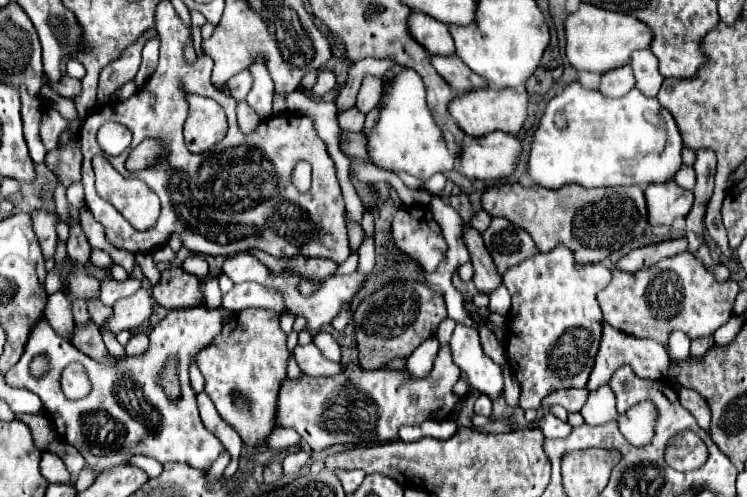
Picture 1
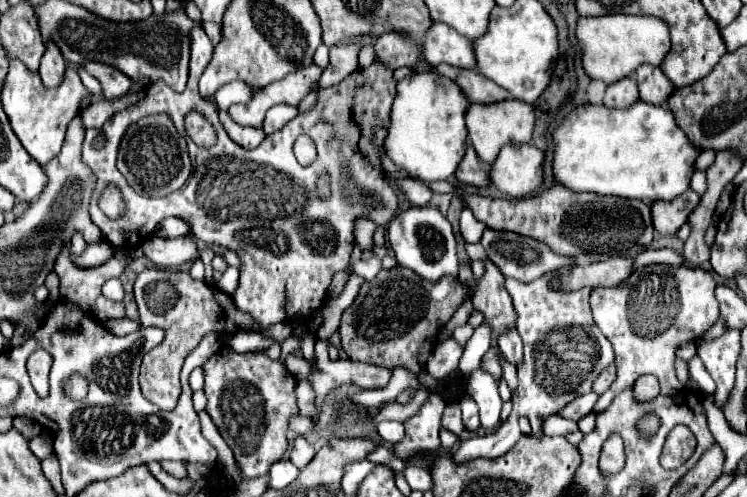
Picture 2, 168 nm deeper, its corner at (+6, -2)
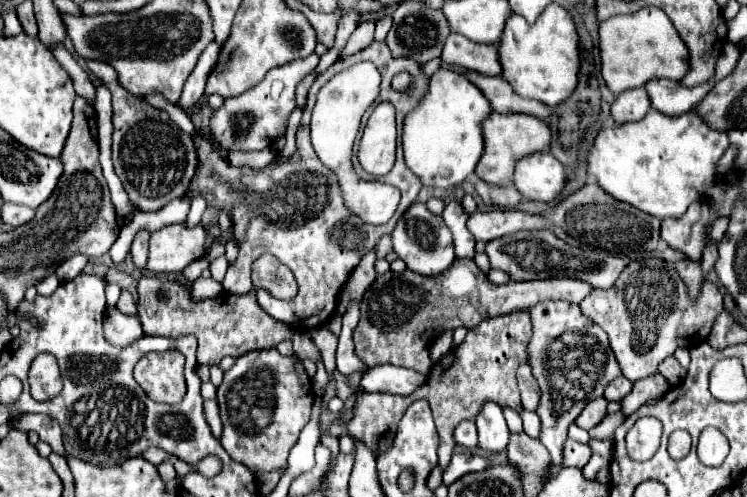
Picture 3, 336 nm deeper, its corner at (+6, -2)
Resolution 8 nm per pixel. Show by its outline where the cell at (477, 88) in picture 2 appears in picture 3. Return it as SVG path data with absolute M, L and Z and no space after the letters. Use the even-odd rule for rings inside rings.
M464 72L464 76L468 76L468 80L472 80L472 84L476 84L484 92L484 96L492 104L494 112L500 112L500 114L524 112L524 114L532 114L540 120L546 120L550 114L550 108L546 104L516 96L512 86L508 86L508 82L502 76L484 76L478 72Z

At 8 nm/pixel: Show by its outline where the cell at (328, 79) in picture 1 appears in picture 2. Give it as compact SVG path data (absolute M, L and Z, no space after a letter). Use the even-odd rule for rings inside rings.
M356 44L330 48L330 64L320 76L320 88L338 84L344 76L348 76L358 66L360 48Z

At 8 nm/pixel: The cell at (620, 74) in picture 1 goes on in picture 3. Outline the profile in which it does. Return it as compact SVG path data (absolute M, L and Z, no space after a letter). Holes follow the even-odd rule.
M636 88L632 92L622 92L614 98L610 112L614 122L634 122L644 118L644 114L650 110L650 100L644 88Z

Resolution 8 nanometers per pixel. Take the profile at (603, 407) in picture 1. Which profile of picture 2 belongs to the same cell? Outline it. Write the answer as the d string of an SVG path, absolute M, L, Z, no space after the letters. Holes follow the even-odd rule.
M660 264L634 270L624 284L614 288L592 290L592 316L604 336L612 342L618 368L612 390L598 398L594 410L606 410L618 392L634 388L634 382L644 374L658 376L662 394L672 394L676 388L682 388L674 372L676 348L682 342L696 342L718 320L714 288L716 280L702 268Z

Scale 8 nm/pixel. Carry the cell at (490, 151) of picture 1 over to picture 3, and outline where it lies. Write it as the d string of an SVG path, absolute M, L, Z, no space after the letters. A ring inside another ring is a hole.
M536 152L516 162L512 184L526 200L550 202L564 186L562 164L550 152Z

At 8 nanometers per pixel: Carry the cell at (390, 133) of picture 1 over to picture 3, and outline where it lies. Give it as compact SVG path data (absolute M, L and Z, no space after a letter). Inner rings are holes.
M440 68L428 84L426 94L404 118L402 150L406 166L430 188L454 188L464 182L476 168L482 150L482 120L492 112L484 94L450 68Z

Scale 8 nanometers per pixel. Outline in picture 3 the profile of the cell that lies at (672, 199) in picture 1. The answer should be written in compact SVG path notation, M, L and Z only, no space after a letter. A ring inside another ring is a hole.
M690 204L680 220L664 220L660 236L668 246L684 252L690 258L700 258L706 242L706 224L710 222L708 204Z

